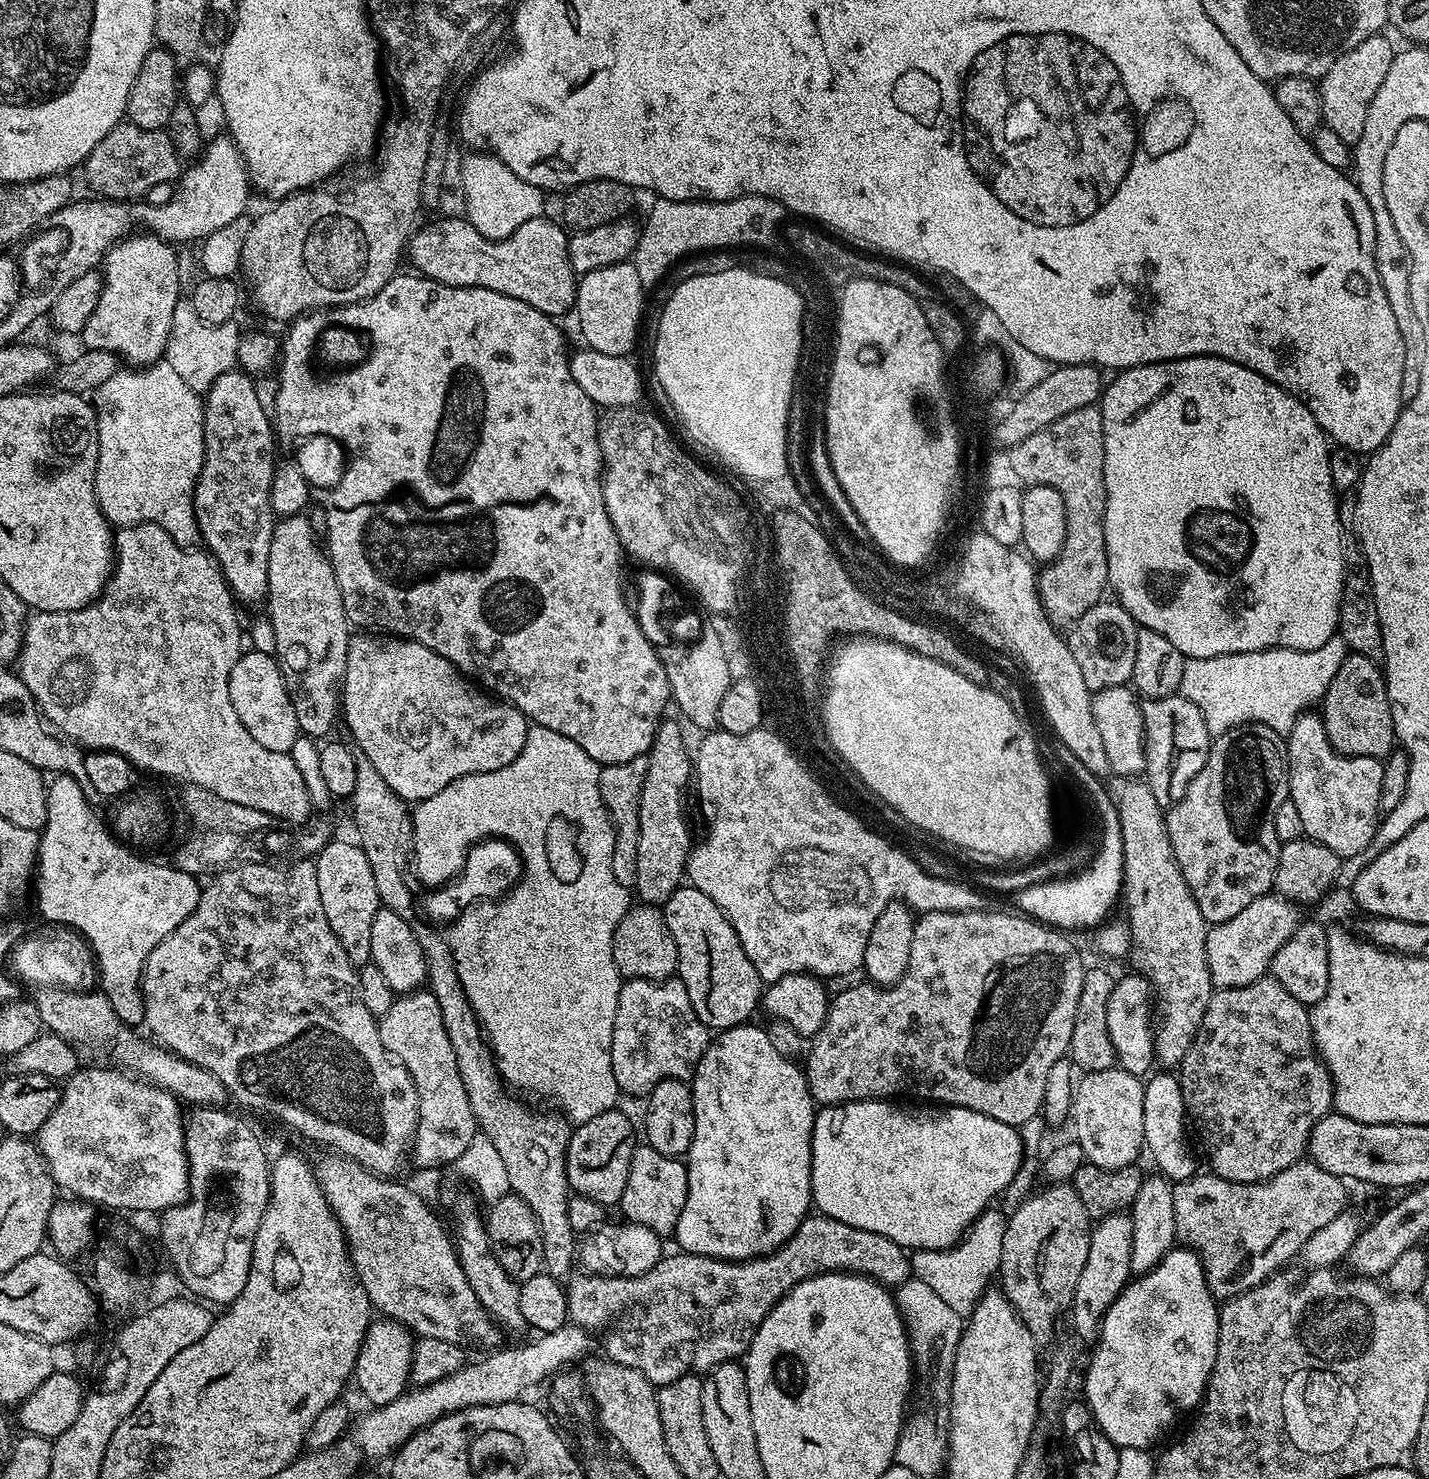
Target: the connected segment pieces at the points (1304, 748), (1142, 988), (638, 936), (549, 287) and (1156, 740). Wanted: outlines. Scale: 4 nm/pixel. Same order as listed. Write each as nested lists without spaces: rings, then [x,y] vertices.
[[[1312,710],[1304,712],[1286,733],[1286,747],[1288,794],[1298,809],[1299,816],[1302,817],[1304,836],[1334,850],[1334,854],[1341,858],[1366,850],[1366,846],[1370,846],[1370,838],[1374,838],[1376,825],[1382,819],[1379,791],[1383,778],[1383,763],[1370,756],[1343,756],[1327,740],[1324,721]]]
[[[1131,975],[1119,977],[1114,990],[1110,990],[1110,1002],[1106,1002],[1106,1030],[1110,1030],[1110,1042],[1116,1051],[1116,1064],[1130,1074],[1144,1078],[1153,1071],[1152,1064],[1156,1055],[1154,993],[1146,977]]]
[[[633,903],[614,930],[614,966],[629,980],[670,980],[677,975],[678,950],[663,911],[655,904]]]
[[[541,214],[530,218],[530,222],[522,222],[522,226],[518,226],[518,230],[514,230],[514,234],[510,234],[501,240],[488,240],[482,234],[478,234],[478,230],[466,218],[460,218],[460,220],[436,220],[433,224],[426,225],[425,228],[420,226],[413,231],[406,249],[406,256],[407,259],[412,259],[412,264],[416,267],[413,269],[419,275],[426,276],[430,280],[436,280],[439,284],[445,284],[451,288],[485,288],[486,290],[494,290],[498,294],[506,294],[510,298],[518,298],[522,302],[526,302],[526,306],[534,306],[534,310],[542,310],[542,314],[553,318],[561,318],[560,316],[566,315],[567,312],[569,315],[576,307],[578,273],[570,266],[570,254],[568,253],[569,233],[559,223],[556,225],[554,221],[547,220],[546,217],[547,215]]]
[[[1179,694],[1158,698],[1157,700],[1145,699],[1140,705],[1144,715],[1144,753],[1146,754],[1146,766],[1142,776],[1150,786],[1150,794],[1158,798],[1161,808],[1167,810],[1173,808],[1178,802],[1182,802],[1182,794],[1186,794],[1186,786],[1206,766],[1208,752],[1212,748],[1213,737],[1206,726],[1206,718],[1202,718],[1202,710],[1194,706],[1184,696]]]

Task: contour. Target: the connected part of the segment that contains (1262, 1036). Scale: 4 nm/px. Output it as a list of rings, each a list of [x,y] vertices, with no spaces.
[[[1268,974],[1241,988],[1221,988],[1213,991],[1210,1006],[1206,1006],[1206,1014],[1202,1014],[1202,1022],[1198,1026],[1194,1042],[1190,1050],[1186,1050],[1184,1061],[1178,1065],[1178,1079],[1187,1119],[1194,1129],[1194,1136],[1200,1139],[1200,1144],[1204,1147],[1205,1154],[1208,1155],[1208,1164],[1212,1167],[1209,1169],[1215,1175],[1235,1184],[1257,1184],[1263,1180],[1269,1180],[1274,1174],[1286,1170],[1286,1166],[1302,1159],[1308,1151],[1310,1130],[1314,1130],[1314,1126],[1325,1114],[1333,1111],[1332,1076],[1328,1072],[1328,1067],[1316,1055],[1316,1044],[1312,1041],[1312,1027],[1308,1021],[1308,1014],[1309,1009],[1306,1005],[1298,1002],[1294,994],[1284,989],[1282,982],[1272,979]]]

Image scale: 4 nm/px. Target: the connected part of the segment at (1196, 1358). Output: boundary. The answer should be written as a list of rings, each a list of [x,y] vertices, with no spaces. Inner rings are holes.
[[[1173,1247],[1154,1270],[1124,1285],[1100,1324],[1082,1393],[1100,1432],[1119,1449],[1151,1449],[1152,1444],[1158,1443],[1175,1426],[1183,1412],[1192,1407],[1193,1411],[1203,1401],[1208,1379],[1216,1365],[1219,1337],[1218,1304],[1208,1288],[1199,1256],[1190,1248]]]

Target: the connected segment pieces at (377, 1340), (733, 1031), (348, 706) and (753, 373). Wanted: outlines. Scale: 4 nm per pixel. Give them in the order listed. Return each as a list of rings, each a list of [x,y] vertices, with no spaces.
[[[378,1318],[369,1323],[352,1378],[371,1407],[388,1405],[404,1394],[411,1375],[413,1343],[413,1335],[395,1320]]]
[[[755,1023],[739,1024],[733,1028],[725,1028],[720,1036],[709,1043],[702,1054],[696,1071],[690,1081],[692,1101],[694,1102],[694,1138],[686,1157],[688,1166],[688,1193],[686,1206],[682,1206],[682,1218],[678,1218],[678,1226],[674,1233],[679,1251],[689,1252],[695,1256],[712,1256],[716,1260],[752,1260],[756,1256],[766,1256],[776,1248],[783,1246],[798,1230],[798,1226],[809,1215],[812,1202],[812,1131],[818,1111],[814,1103],[808,1080],[804,1077],[803,1067],[793,1057],[778,1054],[778,1049],[770,1042],[767,1031],[763,1027],[755,1028]]]
[[[356,634],[349,639],[348,653],[346,654],[346,670],[342,681],[342,720],[352,724],[352,736],[356,739],[355,747],[364,755],[382,774],[386,786],[394,790],[403,800],[419,802],[426,798],[434,798],[438,790],[450,786],[458,778],[466,774],[486,774],[490,770],[502,770],[502,766],[510,766],[518,754],[522,754],[522,746],[526,746],[530,721],[522,715],[514,705],[499,698],[493,698],[487,691],[481,690],[469,677],[460,672],[446,658],[439,656],[434,650],[422,646],[416,640],[406,640],[395,634]]]
[[[729,266],[716,274],[688,276],[682,281],[669,296],[658,320],[658,330],[654,342],[654,372],[658,380],[659,389],[666,392],[670,406],[680,416],[680,422],[685,432],[704,449],[712,452],[712,456],[724,458],[728,466],[734,466],[736,470],[762,479],[750,486],[756,498],[757,509],[767,514],[769,509],[792,508],[792,504],[801,504],[805,499],[802,491],[797,489],[795,481],[791,479],[791,468],[788,465],[786,454],[788,414],[790,409],[786,406],[788,402],[788,390],[790,380],[794,371],[794,360],[798,352],[798,316],[800,316],[800,304],[792,290],[786,288],[785,284],[766,280],[762,276],[746,274],[742,266]]]

